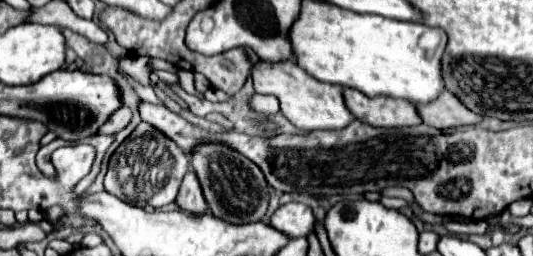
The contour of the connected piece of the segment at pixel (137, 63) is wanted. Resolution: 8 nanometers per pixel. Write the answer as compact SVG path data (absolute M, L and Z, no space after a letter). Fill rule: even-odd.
M131 56L120 59L119 66L126 73L132 76L136 81L142 85L150 85L151 80L149 78L151 71L146 66L149 61L148 56ZM137 57L137 58L135 58Z

